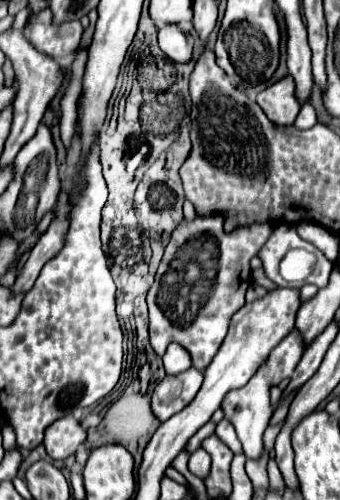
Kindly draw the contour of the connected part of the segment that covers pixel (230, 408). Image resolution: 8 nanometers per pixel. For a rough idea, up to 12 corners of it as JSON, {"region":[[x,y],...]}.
{"region":[[291,331],[247,385],[221,403],[247,459],[263,453],[271,387],[291,377],[305,351]]}

